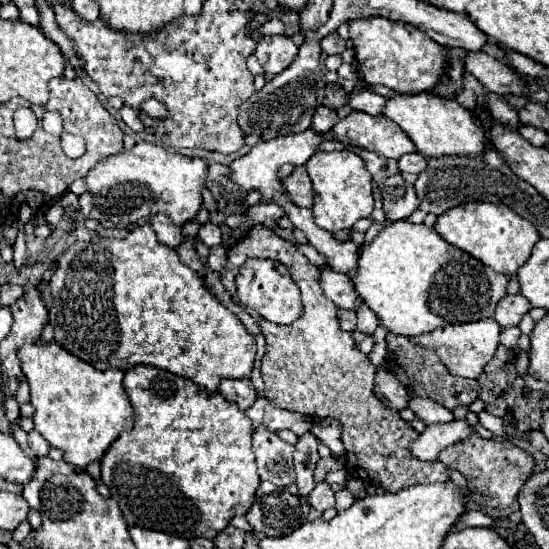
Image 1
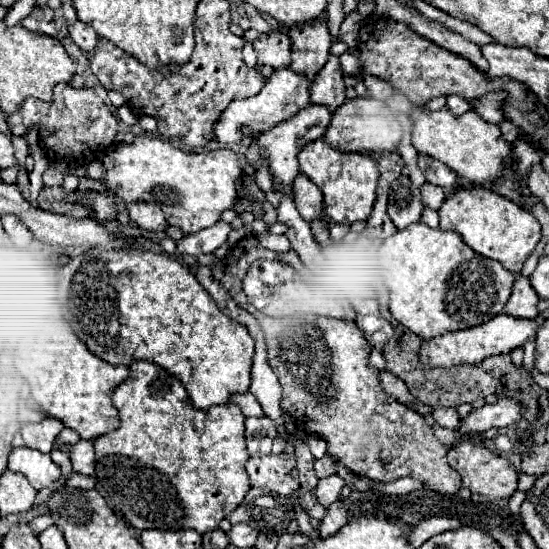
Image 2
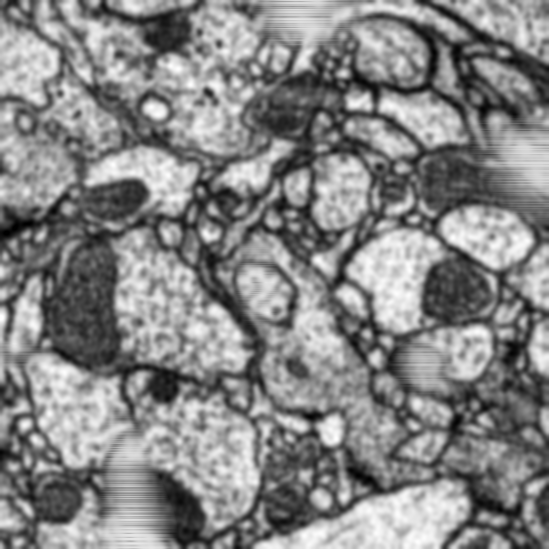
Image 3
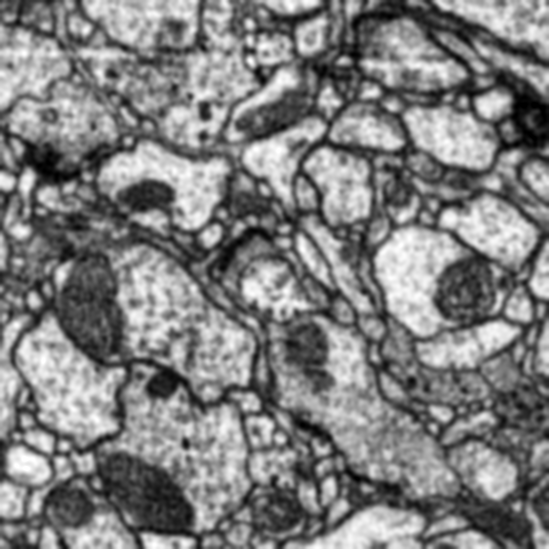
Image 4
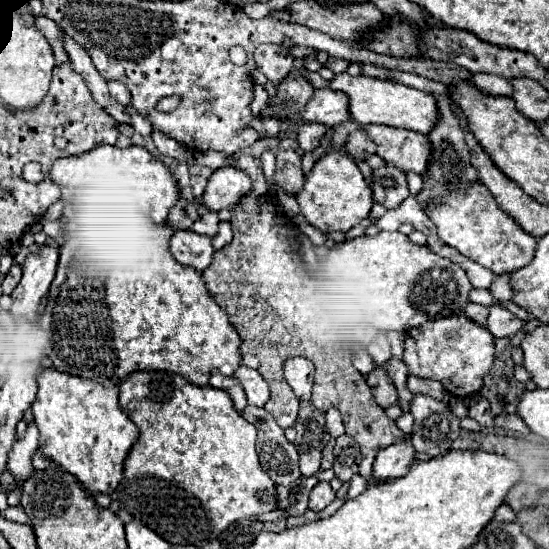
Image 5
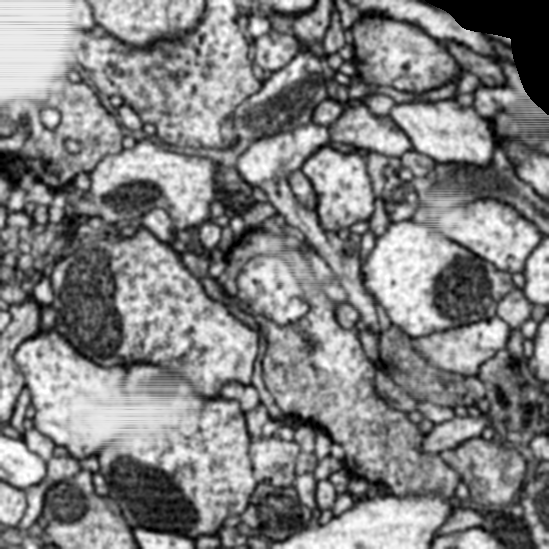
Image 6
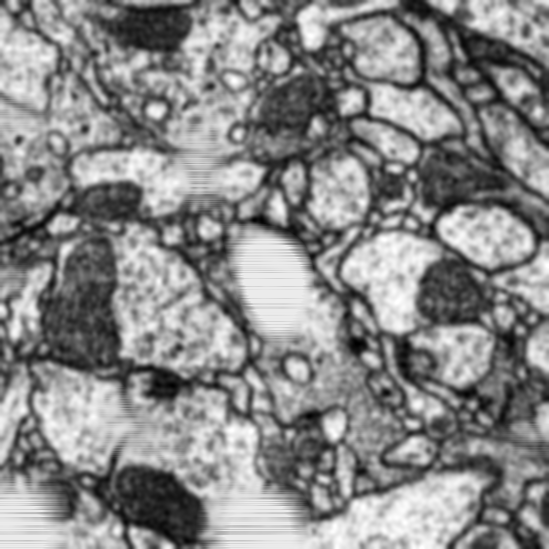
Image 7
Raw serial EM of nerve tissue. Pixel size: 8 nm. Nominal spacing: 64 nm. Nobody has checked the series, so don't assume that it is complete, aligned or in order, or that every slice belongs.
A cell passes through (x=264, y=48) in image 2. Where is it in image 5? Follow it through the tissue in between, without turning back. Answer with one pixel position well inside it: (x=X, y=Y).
(x=275, y=61)

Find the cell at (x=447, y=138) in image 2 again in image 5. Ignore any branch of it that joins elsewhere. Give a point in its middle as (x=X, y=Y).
(x=372, y=102)

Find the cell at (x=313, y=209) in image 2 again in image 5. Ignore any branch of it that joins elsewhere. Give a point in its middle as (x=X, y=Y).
(x=289, y=175)

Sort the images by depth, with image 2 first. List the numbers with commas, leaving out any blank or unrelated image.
2, 4, 6, 1, 3, 7, 5

